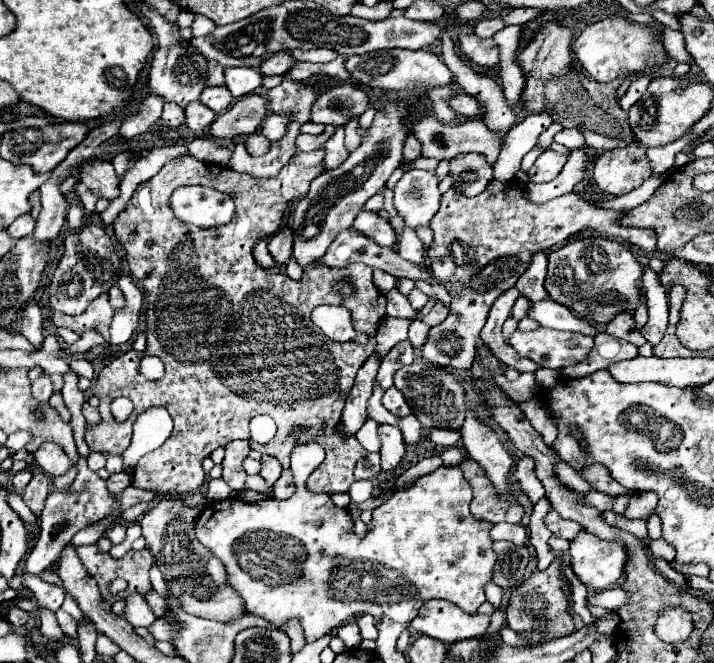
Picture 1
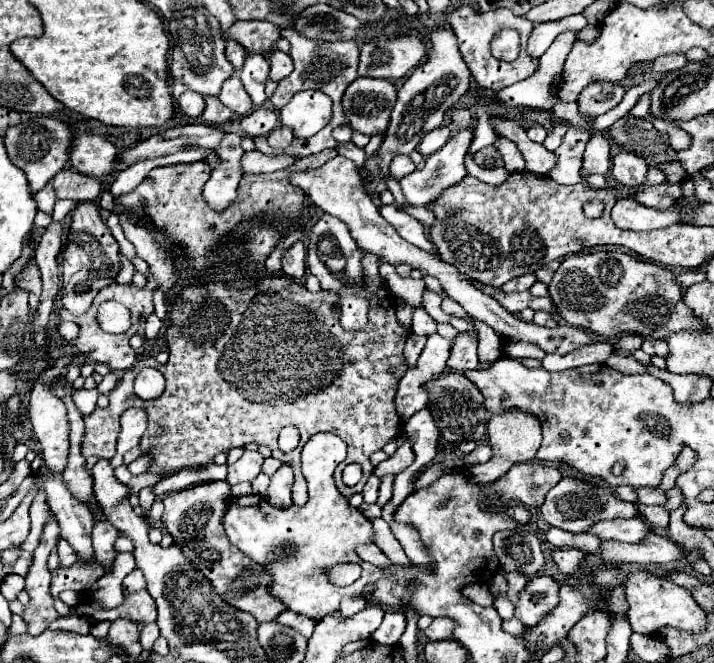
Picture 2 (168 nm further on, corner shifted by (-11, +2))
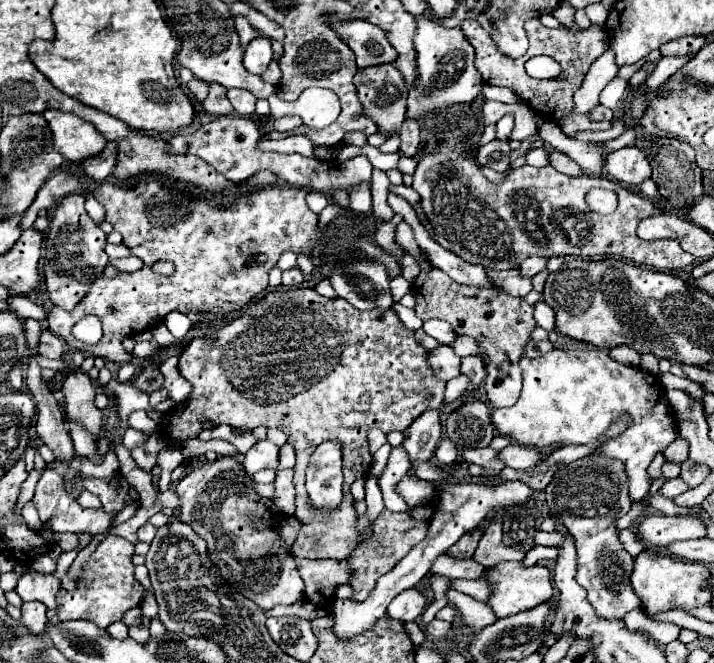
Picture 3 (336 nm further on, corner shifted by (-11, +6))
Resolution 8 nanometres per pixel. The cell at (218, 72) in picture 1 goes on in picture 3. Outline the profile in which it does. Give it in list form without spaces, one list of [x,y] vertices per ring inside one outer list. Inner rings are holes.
[[[236,16],[236,30],[238,30],[238,34],[240,34],[242,46],[246,46],[246,44],[256,36],[256,30],[252,28],[252,24],[250,24],[244,16]]]

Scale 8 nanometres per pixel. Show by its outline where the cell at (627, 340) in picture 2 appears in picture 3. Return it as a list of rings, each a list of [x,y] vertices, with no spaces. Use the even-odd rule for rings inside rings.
[[[628,346],[612,348],[610,354],[612,354],[612,358],[616,358],[618,362],[622,362],[622,364],[626,364],[626,366],[640,366],[640,354],[634,352],[634,350],[628,348]]]

